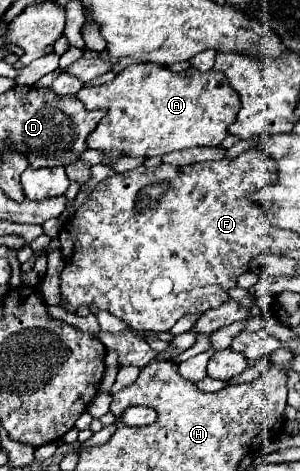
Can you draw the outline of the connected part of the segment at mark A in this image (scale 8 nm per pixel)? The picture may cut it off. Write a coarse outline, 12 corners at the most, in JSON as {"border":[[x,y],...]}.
{"border":[[127,66],[81,88],[107,166],[219,146],[239,94],[217,70]]}

